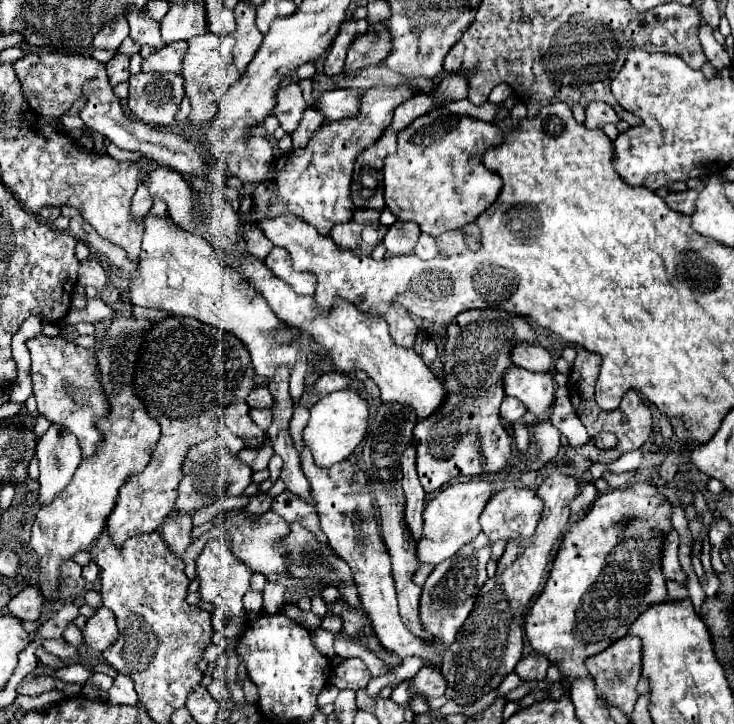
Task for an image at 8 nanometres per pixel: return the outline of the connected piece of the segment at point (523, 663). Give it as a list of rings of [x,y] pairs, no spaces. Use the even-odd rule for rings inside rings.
[[[529,654],[523,660],[519,660],[515,672],[519,674],[519,678],[523,682],[533,682],[533,680],[543,680],[545,674],[547,674],[547,668],[549,668],[549,662],[547,660]]]

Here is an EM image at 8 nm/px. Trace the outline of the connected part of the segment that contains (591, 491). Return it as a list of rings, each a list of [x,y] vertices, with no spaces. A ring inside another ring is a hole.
[[[585,484],[581,488],[581,492],[575,496],[575,500],[571,502],[571,514],[585,512],[595,502],[597,496],[599,496],[599,490],[595,488],[595,484]]]

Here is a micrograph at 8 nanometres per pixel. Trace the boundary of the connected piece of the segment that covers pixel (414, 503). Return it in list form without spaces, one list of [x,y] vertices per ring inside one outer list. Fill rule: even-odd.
[[[411,440],[411,444],[407,444],[407,452],[403,452],[401,470],[403,470],[403,490],[407,496],[405,520],[409,524],[413,538],[419,540],[421,532],[423,532],[423,516],[421,514],[425,508],[425,490],[415,472],[415,440]]]

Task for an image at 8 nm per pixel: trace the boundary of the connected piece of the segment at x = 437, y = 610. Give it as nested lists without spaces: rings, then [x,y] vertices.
[[[467,544],[459,550],[459,556],[451,556],[449,560],[437,564],[429,574],[421,594],[421,624],[427,632],[435,636],[435,640],[441,646],[449,646],[455,642],[457,630],[467,620],[479,588],[487,580],[485,566],[489,558],[491,558],[491,544],[485,544],[483,548],[473,548],[471,544]]]

